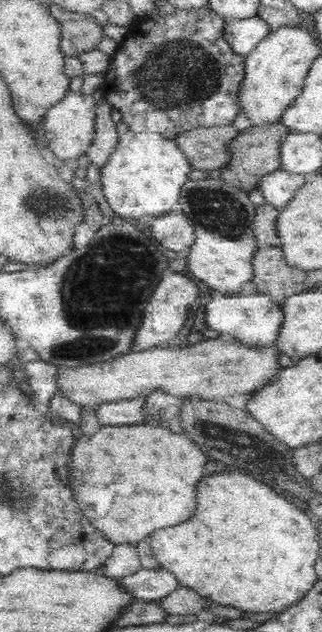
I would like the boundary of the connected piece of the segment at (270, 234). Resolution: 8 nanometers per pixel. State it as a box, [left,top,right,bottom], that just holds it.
[249,188,283,249]

